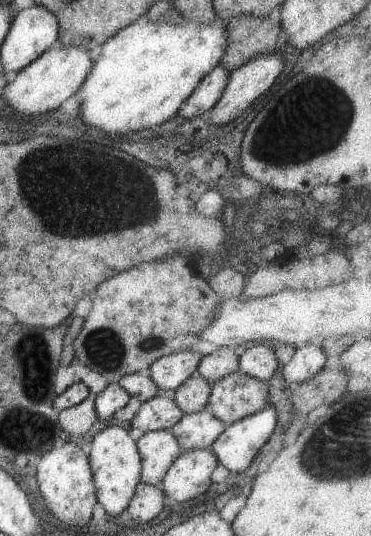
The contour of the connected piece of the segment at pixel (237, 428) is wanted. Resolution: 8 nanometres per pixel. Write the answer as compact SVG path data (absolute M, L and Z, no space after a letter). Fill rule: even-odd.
M267 405L253 415L241 418L226 428L211 444L215 459L231 473L245 471L275 427L275 411Z

